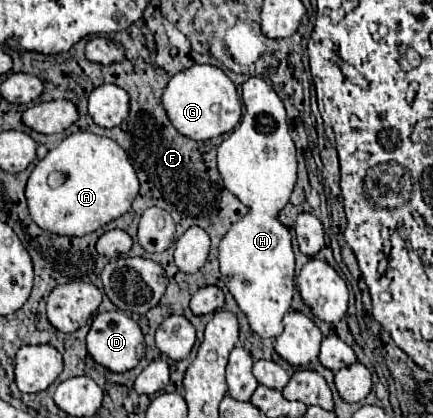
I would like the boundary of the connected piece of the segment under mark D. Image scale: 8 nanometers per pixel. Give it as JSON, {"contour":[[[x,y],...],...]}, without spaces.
{"contour":[[[110,311],[110,313],[98,313],[90,325],[88,337],[88,355],[102,367],[110,369],[112,373],[124,373],[138,365],[138,361],[144,357],[146,343],[144,335],[134,319],[130,319],[124,311]]]}

